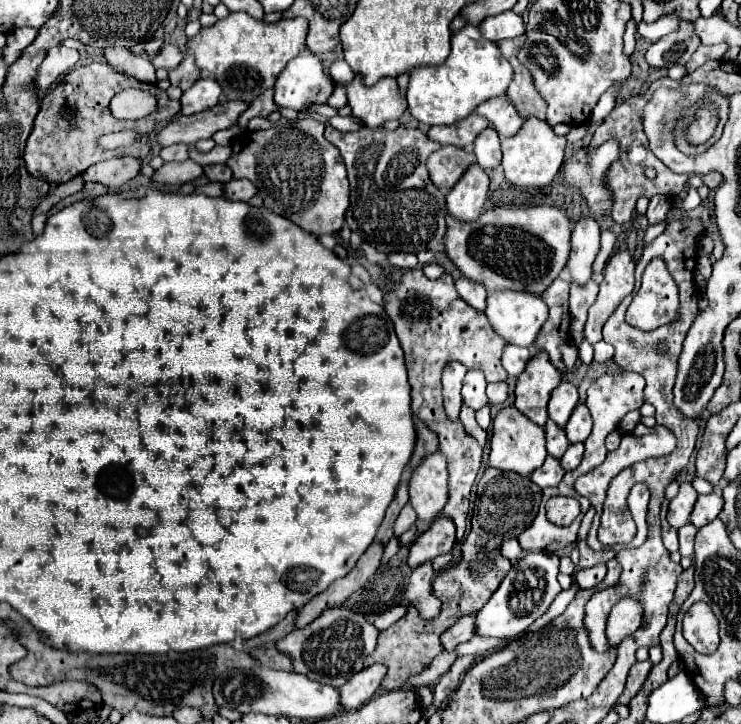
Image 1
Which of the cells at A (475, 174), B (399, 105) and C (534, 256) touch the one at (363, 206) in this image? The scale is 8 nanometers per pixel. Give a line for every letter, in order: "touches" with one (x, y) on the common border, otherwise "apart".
A: touches (445, 204)
B: touches (371, 126)
C: touches (444, 233)

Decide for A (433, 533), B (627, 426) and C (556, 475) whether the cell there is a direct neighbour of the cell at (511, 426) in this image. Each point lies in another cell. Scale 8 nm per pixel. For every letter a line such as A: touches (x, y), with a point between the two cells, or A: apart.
A: apart
B: apart
C: touches (539, 466)

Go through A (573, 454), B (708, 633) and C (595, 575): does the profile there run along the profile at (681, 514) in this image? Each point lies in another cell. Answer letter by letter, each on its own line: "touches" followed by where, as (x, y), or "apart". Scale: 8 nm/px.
A: apart
B: apart
C: apart

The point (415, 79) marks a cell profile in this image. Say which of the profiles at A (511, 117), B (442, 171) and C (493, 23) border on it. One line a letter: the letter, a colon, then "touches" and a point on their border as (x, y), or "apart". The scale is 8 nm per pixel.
A: touches (488, 99)
B: apart
C: touches (484, 35)

